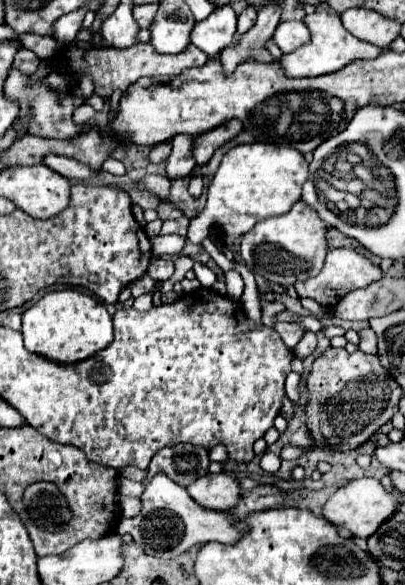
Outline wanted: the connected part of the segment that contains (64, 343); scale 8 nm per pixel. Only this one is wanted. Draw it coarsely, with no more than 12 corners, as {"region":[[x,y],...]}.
{"region":[[55,290],[23,312],[29,352],[61,364],[113,342],[107,308]]}

